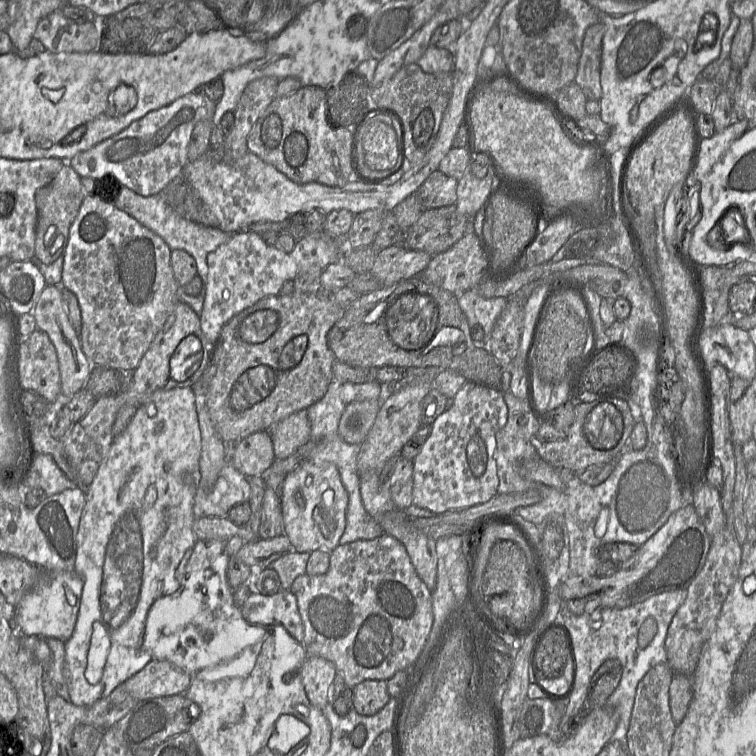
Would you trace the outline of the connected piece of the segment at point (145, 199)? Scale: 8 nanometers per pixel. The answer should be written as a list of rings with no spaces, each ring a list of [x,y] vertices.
[[[110,177],[107,178],[107,183],[103,182],[99,184],[102,184],[99,187],[109,194],[104,194],[104,197],[111,199],[118,209],[124,211],[160,236],[171,250],[179,249],[189,253],[196,261],[197,275],[205,284],[208,275],[208,254],[226,243],[230,239],[231,233],[224,232],[216,227],[207,227],[185,219],[174,212],[160,194],[152,196],[139,195],[123,185],[116,184]]]

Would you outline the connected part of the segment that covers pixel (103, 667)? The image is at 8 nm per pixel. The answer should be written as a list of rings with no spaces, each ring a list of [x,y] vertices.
[[[191,387],[159,389],[137,408],[125,431],[113,439],[105,460],[100,465],[92,483],[85,489],[86,502],[77,532],[77,555],[74,569],[83,580],[83,590],[73,634],[64,642],[64,677],[67,682],[70,701],[74,705],[91,705],[108,696],[117,686],[139,672],[153,659],[151,654],[143,649],[148,611],[158,598],[178,591],[180,583],[175,572],[186,552],[191,551],[198,540],[193,531],[193,523],[196,518],[193,508],[200,482],[200,454],[201,433],[196,411],[196,396],[193,389]]]

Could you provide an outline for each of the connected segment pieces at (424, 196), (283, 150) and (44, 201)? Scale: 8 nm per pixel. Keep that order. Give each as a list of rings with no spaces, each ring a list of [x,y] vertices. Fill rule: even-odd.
[[[439,170],[432,172],[416,192],[423,209],[456,205],[457,181]]]
[[[301,86],[290,95],[273,99],[249,133],[247,147],[297,184],[316,182],[340,187],[361,181],[354,159],[356,128],[332,122],[326,90],[318,86]]]
[[[65,162],[48,185],[36,192],[35,201],[38,220],[35,239],[35,259],[49,265],[60,256],[63,256],[68,243],[70,226],[79,211],[85,195],[81,185],[81,176],[67,162]]]

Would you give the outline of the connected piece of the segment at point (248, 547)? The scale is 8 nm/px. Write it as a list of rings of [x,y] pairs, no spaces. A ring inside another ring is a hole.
[[[285,535],[270,539],[257,539],[242,545],[235,557],[251,569],[271,568],[270,564],[283,555],[294,551],[293,546]]]

